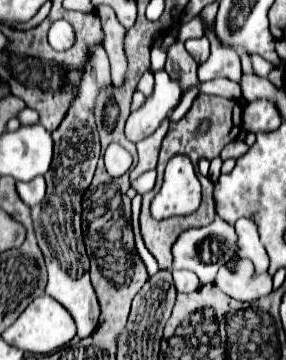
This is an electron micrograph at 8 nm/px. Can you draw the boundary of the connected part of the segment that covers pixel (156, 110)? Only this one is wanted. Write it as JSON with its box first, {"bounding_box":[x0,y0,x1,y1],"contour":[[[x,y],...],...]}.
{"bounding_box":[126,73,182,143],"contour":[[[156,73],[154,93],[152,97],[146,99],[144,107],[140,107],[136,113],[128,117],[126,137],[132,143],[138,143],[144,137],[152,135],[160,121],[168,115],[168,111],[180,103],[180,95],[182,95],[180,85],[176,81],[170,81],[168,73]]]}

